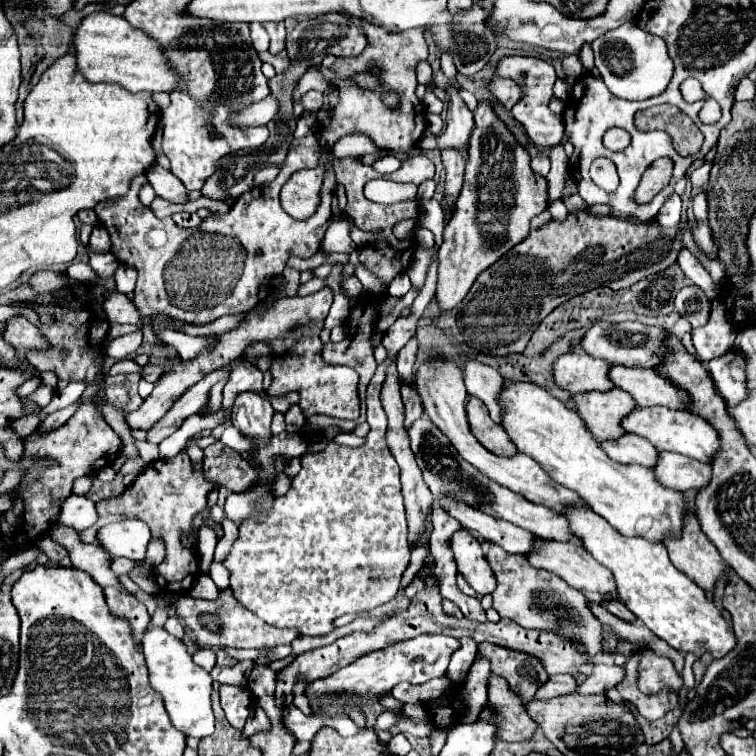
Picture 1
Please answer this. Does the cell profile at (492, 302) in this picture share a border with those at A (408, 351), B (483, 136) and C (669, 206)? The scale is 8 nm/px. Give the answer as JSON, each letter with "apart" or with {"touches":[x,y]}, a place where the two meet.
{"A":"apart","B":{"touches":[491,266]},"C":{"touches":[665,226]}}

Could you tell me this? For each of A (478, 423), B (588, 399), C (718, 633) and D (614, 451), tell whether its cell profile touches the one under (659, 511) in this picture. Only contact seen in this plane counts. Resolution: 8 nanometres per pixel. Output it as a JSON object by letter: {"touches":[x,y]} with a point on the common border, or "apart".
{"A":{"touches":[510,437]},"B":{"touches":[585,424]},"C":{"touches":[620,531]},"D":{"touches":[621,462]}}

